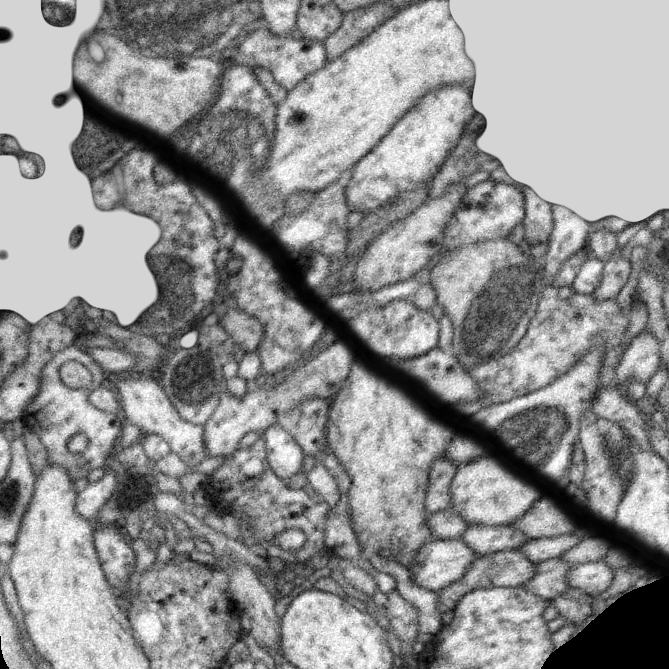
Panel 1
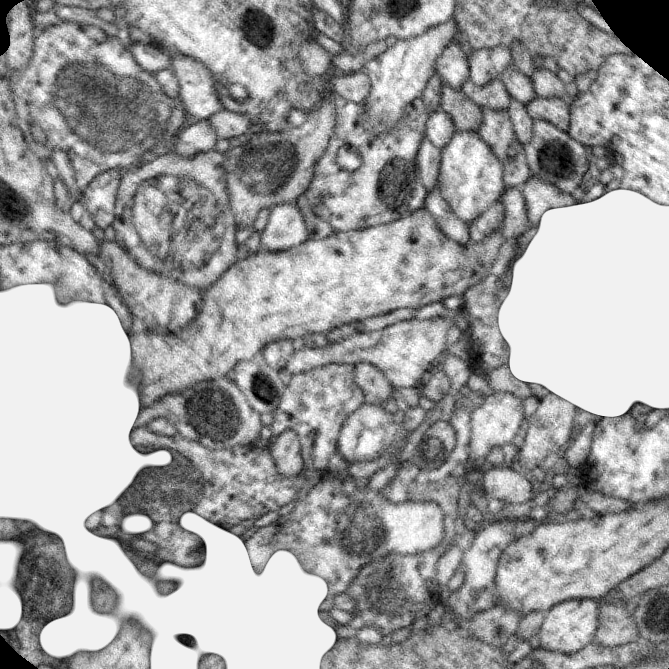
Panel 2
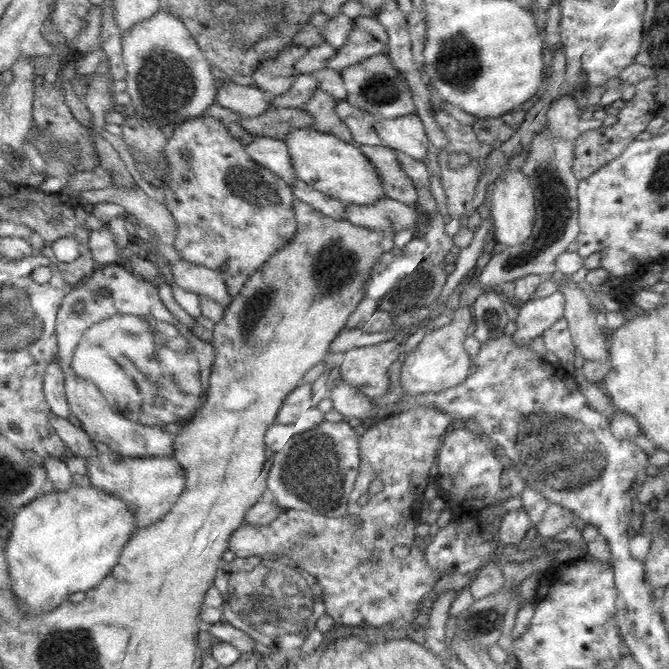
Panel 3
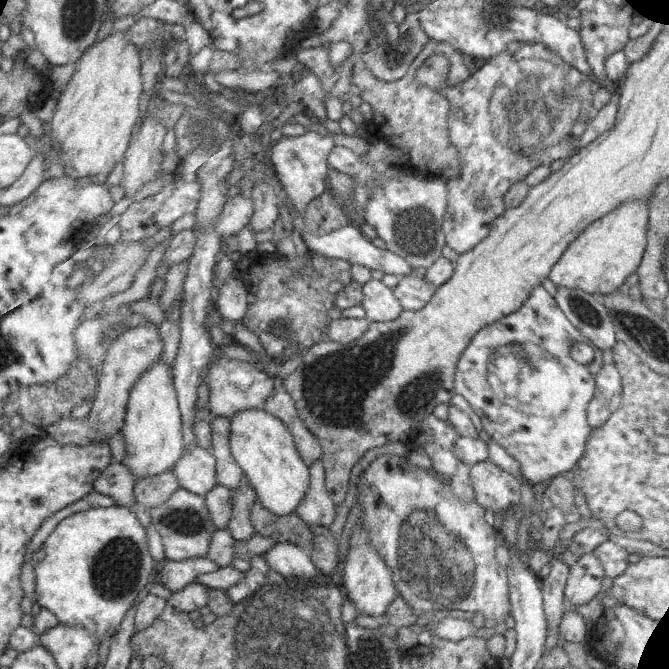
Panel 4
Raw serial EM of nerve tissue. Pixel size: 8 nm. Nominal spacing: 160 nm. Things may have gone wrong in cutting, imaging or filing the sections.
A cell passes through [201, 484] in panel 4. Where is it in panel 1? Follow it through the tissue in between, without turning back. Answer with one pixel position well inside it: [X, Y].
[435, 565]

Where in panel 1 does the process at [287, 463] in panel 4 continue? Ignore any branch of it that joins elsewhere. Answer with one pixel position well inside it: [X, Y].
[499, 489]

